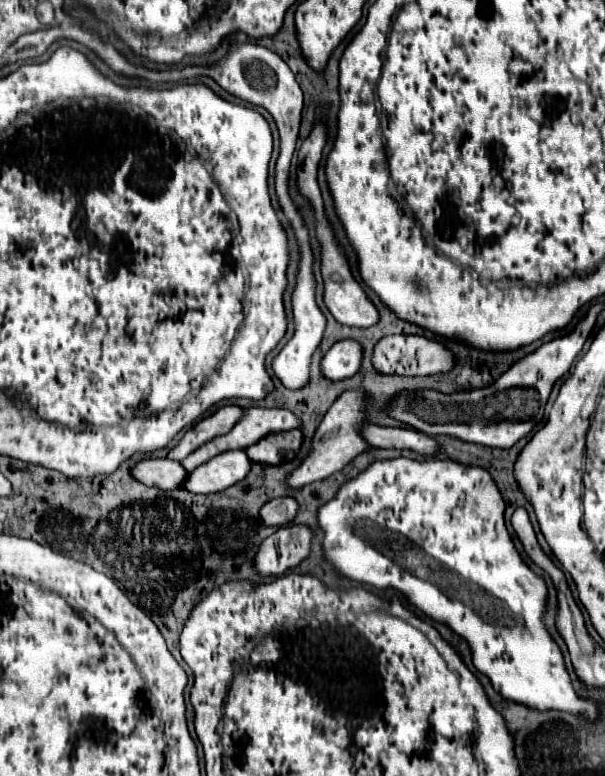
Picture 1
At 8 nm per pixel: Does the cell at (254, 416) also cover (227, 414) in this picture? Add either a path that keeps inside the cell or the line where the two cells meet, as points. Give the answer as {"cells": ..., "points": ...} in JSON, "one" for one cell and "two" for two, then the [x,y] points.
{"cells":"two","points":[[191,455],[192,451],[203,446],[210,439],[228,434],[228,431],[231,431],[232,427],[235,427],[235,424],[241,419],[243,408]]}

